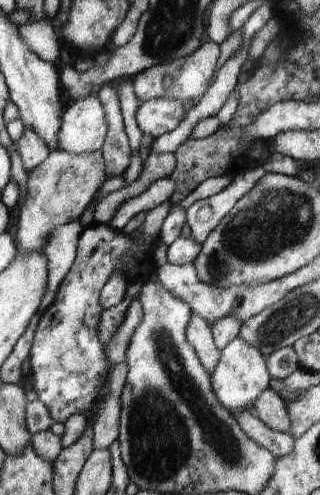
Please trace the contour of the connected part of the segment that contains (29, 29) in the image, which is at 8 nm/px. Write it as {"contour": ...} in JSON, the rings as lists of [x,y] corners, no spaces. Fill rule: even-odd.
{"contour":[[[28,21],[19,25],[24,41],[32,47],[32,51],[42,57],[46,63],[60,63],[60,41],[52,21],[48,23],[32,23]]]}

